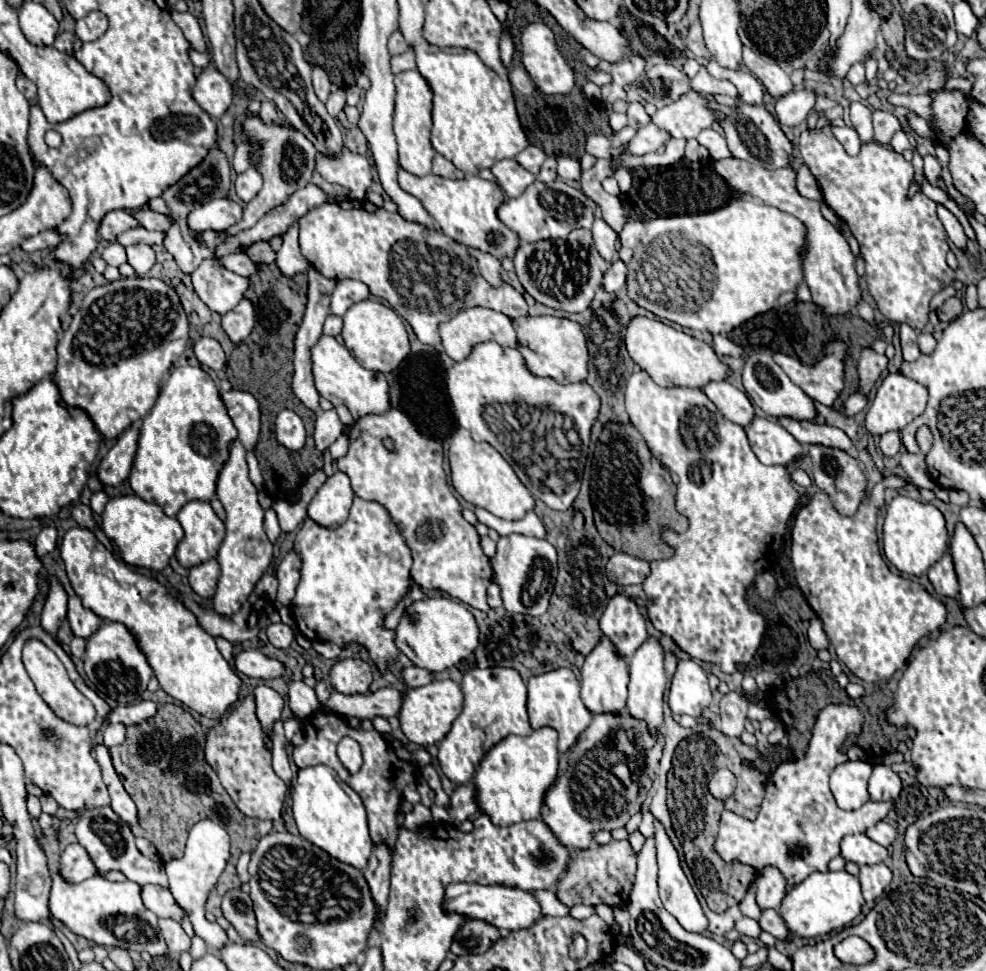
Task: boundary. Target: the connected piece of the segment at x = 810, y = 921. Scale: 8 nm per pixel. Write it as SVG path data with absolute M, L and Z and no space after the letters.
M813 872L801 884L791 888L781 902L781 916L793 934L801 938L825 936L831 932L845 930L861 914L865 900L861 894L861 882L849 872Z

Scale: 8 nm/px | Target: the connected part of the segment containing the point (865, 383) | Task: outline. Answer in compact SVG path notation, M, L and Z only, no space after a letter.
M871 346L861 348L859 356L859 392L869 394L875 380L881 376L881 372L887 368L887 356L877 354Z

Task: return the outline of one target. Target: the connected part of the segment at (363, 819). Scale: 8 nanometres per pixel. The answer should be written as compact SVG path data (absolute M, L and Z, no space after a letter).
M323 764L309 766L299 770L297 784L291 788L293 798L293 816L299 828L299 834L311 844L323 848L329 856L351 864L359 870L367 868L367 860L373 848L367 828L367 816L359 796L339 780L333 768Z

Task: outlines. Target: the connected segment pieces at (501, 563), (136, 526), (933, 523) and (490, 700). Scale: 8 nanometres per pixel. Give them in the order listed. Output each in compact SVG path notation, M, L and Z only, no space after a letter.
M523 534L501 536L497 542L497 554L491 558L491 568L493 582L501 588L505 610L529 616L545 614L557 578L557 552L547 540Z
M139 496L109 498L101 518L103 518L101 530L111 540L115 556L127 562L129 566L137 566L137 568L161 572L169 564L177 544L183 538L183 528L175 518L165 516L165 512L157 504L149 504Z
M895 496L885 512L883 522L883 552L887 560L903 574L923 576L947 550L947 526L943 514L929 502L919 502L909 496Z
M471 668L463 674L461 690L465 696L463 712L453 722L447 736L439 742L439 766L443 774L455 782L465 784L471 780L475 766L485 752L509 734L527 736L533 732L527 718L527 686L513 668Z

